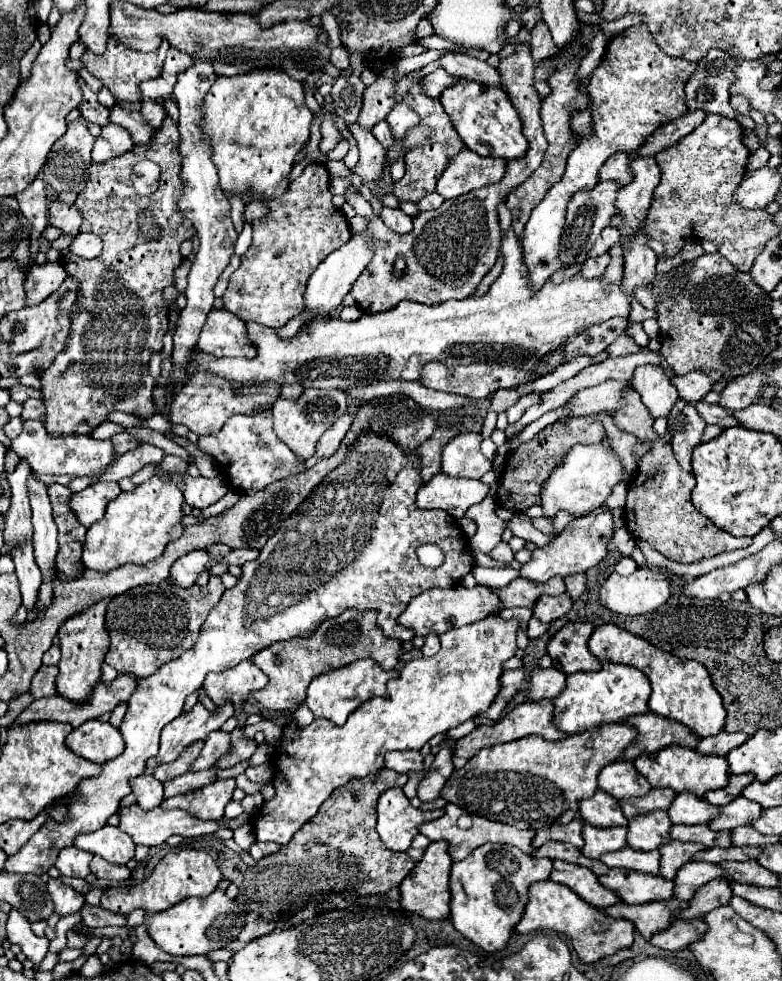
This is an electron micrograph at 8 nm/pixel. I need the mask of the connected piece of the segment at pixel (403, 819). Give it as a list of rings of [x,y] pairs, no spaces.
[[[400,787],[388,789],[378,799],[378,835],[392,851],[406,851],[418,833],[418,825],[444,815],[444,809],[414,809]]]

